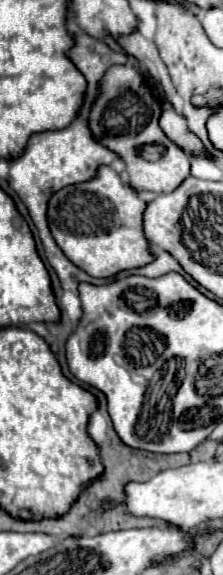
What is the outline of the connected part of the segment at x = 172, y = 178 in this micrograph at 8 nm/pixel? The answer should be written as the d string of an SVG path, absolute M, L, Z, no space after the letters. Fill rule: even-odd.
M126 64L112 66L106 72L106 78L102 78L102 96L96 100L96 104L92 108L90 128L92 128L92 134L94 134L94 138L98 142L106 144L110 150L114 150L114 152L118 152L122 156L122 160L126 162L126 174L128 174L130 186L134 186L136 190L150 190L150 192L162 194L162 192L176 190L190 176L190 160L178 146L174 146L174 142L170 142L170 138L158 126L160 104L150 94L148 86L144 86L142 78L144 76L134 66L126 66ZM138 108L140 108L140 116L144 116L140 132L138 132Z

